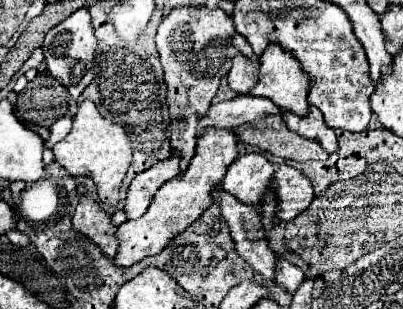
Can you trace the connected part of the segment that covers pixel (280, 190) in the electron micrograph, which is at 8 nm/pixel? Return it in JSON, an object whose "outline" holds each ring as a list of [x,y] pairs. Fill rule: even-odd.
{"outline":[[[280,164],[274,172],[274,192],[278,196],[278,218],[284,222],[294,220],[314,198],[310,180],[288,164]]]}

